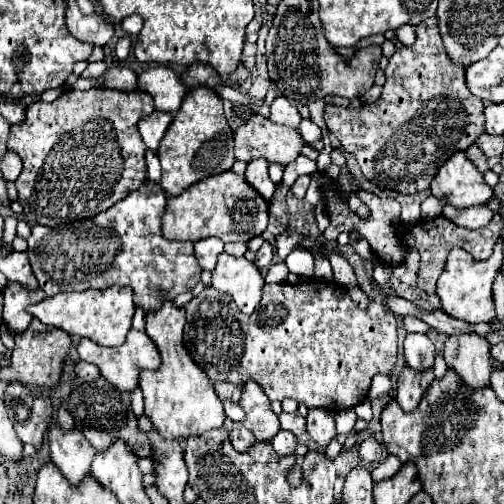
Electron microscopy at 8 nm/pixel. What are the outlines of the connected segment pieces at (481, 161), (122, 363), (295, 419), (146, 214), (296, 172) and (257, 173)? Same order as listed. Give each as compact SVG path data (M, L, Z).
M471 144L471 148L467 148L465 150L465 156L479 168L479 172L485 172L485 170L489 170L489 164L487 164L487 156L479 150L479 146L477 144Z
M131 328L131 332L127 334L127 340L115 348L105 348L105 346L99 346L99 344L83 338L79 344L79 356L81 356L81 360L95 364L99 368L101 376L109 384L119 388L119 392L133 392L139 384L139 374L143 370L157 370L161 366L161 356L159 356L159 350L153 344L153 340L145 332L139 332L135 328Z
M281 412L279 420L281 420L281 428L293 432L295 436L301 436L305 432L305 418L299 416L299 414L285 414L285 412Z
M147 182L139 190L131 192L125 200L111 206L107 212L93 216L91 220L63 224L59 228L47 226L31 226L31 236L27 238L29 262L35 278L39 280L39 288L47 296L55 296L59 292L81 292L81 290L105 290L113 284L129 286L135 296L135 306L143 312L157 312L163 304L163 298L175 298L177 294L189 292L201 278L201 266L193 254L193 242L177 242L165 240L161 234L161 216L165 212L165 192L159 184Z
M299 156L299 158L297 158L293 164L285 166L281 186L291 188L291 184L295 184L297 176L301 176L301 174L313 174L315 170L317 170L317 166L315 166L315 162L313 162L313 160L309 160L307 156Z
M259 158L259 160L249 162L247 172L245 172L247 184L251 184L251 188L255 188L255 192L259 192L259 196L263 196L263 200L271 200L271 196L277 188L267 174L267 166L269 166L267 160Z

